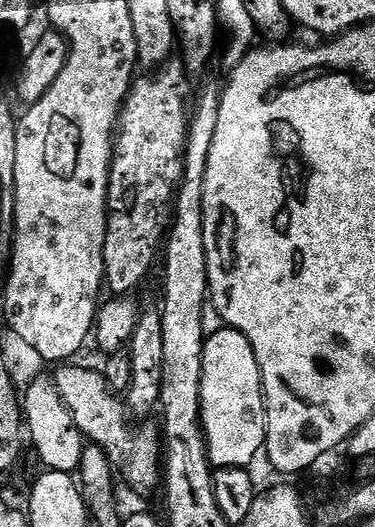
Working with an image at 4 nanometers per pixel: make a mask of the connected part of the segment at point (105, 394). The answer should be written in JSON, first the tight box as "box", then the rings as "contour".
{"box":[54,365,162,495],"contour":[[[60,365],[55,368],[54,382],[66,409],[74,413],[74,425],[84,434],[89,444],[102,448],[113,468],[128,482],[136,495],[157,494],[162,483],[162,431],[152,421],[137,425],[125,400],[106,381],[103,370],[87,371],[76,365]]]}

